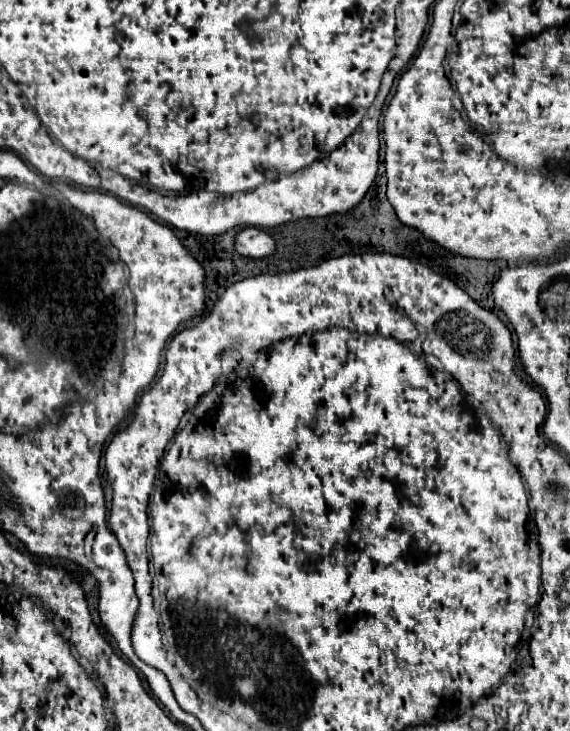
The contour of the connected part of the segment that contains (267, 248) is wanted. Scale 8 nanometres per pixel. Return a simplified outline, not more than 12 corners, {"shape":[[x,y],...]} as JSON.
{"shape":[[245,227],[235,237],[243,257],[267,257],[275,241],[257,227]]}

